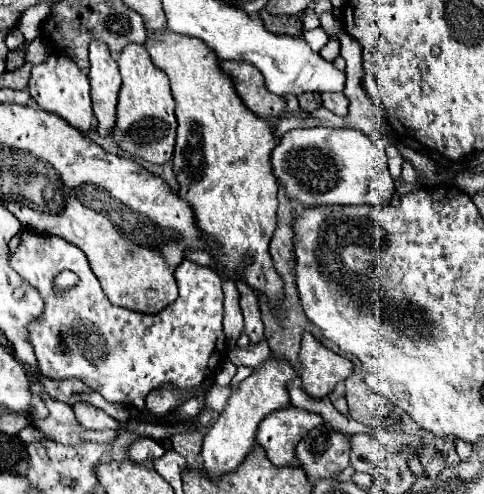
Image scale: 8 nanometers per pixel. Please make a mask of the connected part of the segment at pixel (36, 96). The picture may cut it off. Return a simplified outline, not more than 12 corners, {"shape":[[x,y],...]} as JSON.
{"shape":[[68,56],[32,68],[42,110],[88,134],[88,76]]}

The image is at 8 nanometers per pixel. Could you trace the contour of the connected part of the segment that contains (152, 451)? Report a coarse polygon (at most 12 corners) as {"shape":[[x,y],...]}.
{"shape":[[152,438],[130,446],[130,460],[142,464],[160,458],[164,446]]}

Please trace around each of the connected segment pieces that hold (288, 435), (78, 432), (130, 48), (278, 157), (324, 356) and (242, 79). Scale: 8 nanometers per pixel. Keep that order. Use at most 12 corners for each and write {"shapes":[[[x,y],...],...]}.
{"shapes":[[[290,406],[260,422],[256,442],[274,466],[292,466],[296,444],[322,424]],[[46,400],[38,428],[60,444],[112,442],[116,430],[86,430],[66,402]],[[142,44],[118,58],[116,144],[146,162],[174,154],[168,78]],[[290,130],[272,168],[304,206],[384,206],[382,140]],[[302,334],[298,372],[312,398],[352,374],[350,360]],[[220,62],[244,106],[260,118],[284,112],[282,96],[264,88],[246,62]]]}

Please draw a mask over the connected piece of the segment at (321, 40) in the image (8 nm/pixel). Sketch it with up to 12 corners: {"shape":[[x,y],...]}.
{"shape":[[322,28],[304,32],[304,40],[314,52],[328,42]]}

